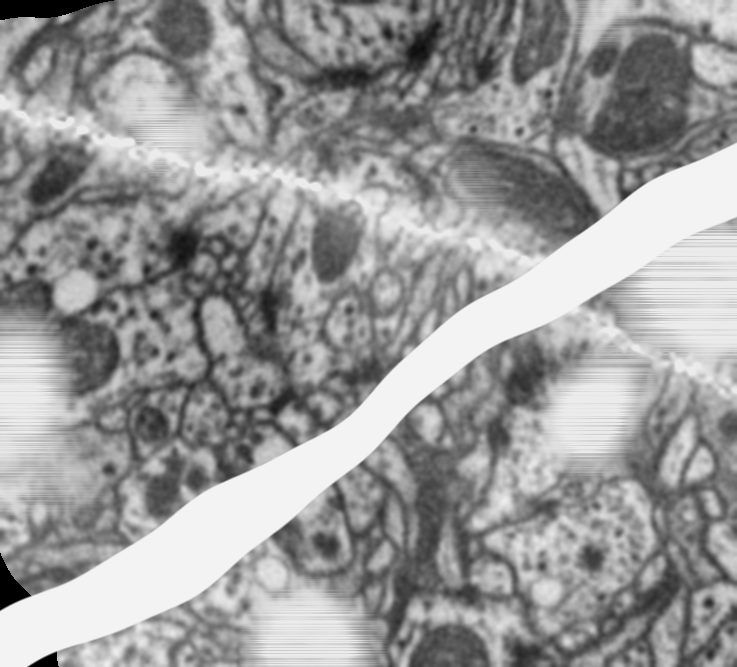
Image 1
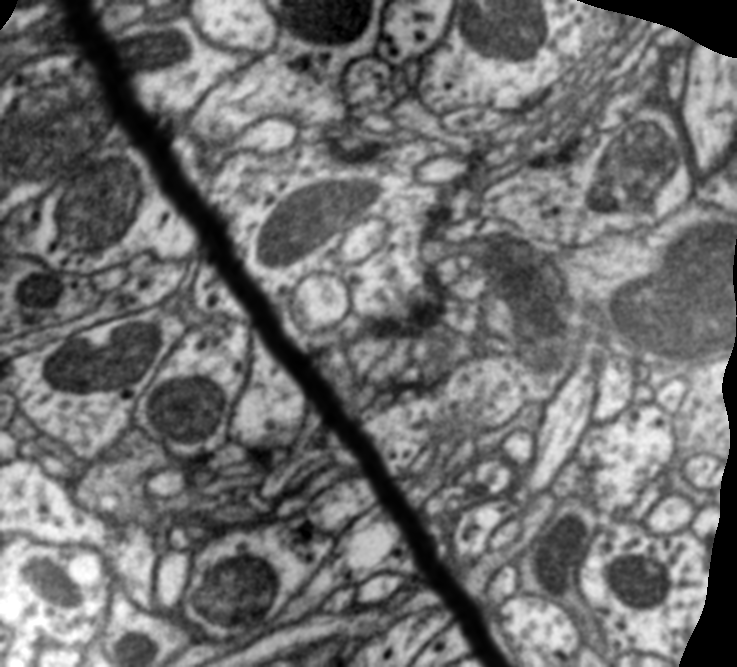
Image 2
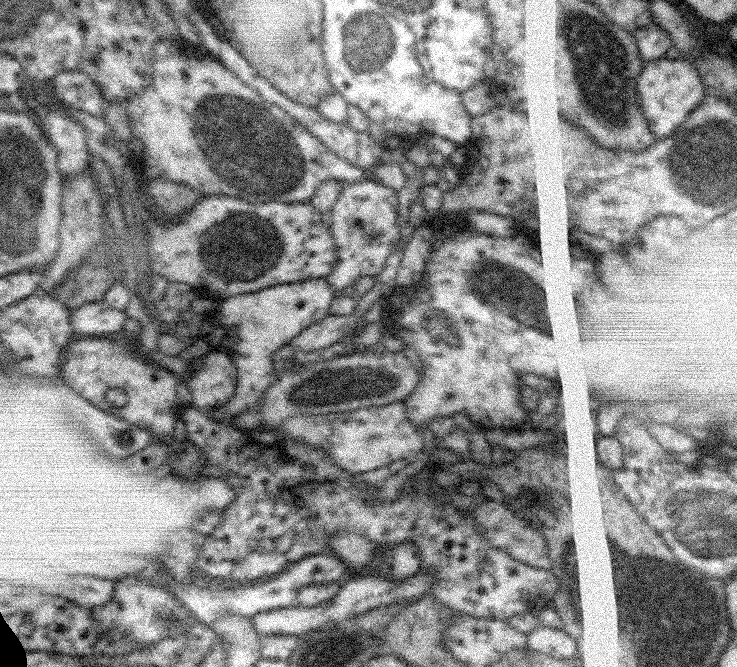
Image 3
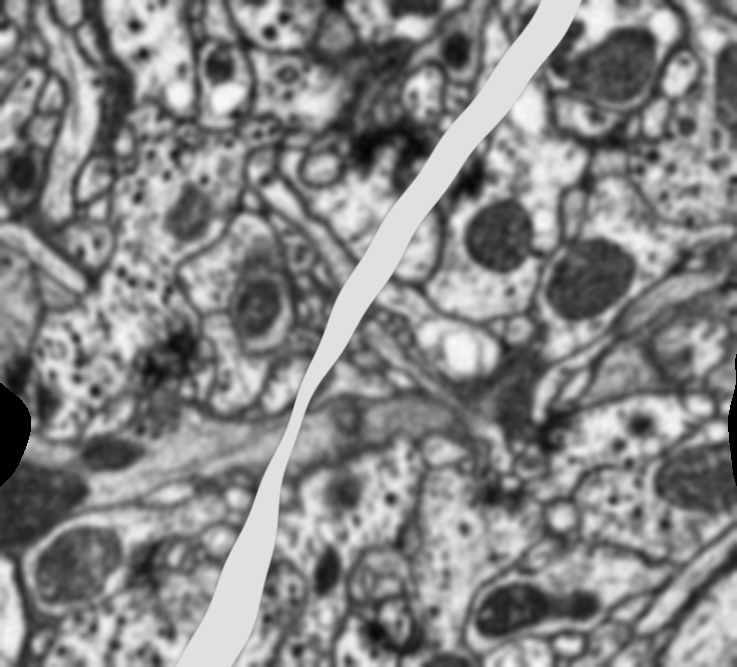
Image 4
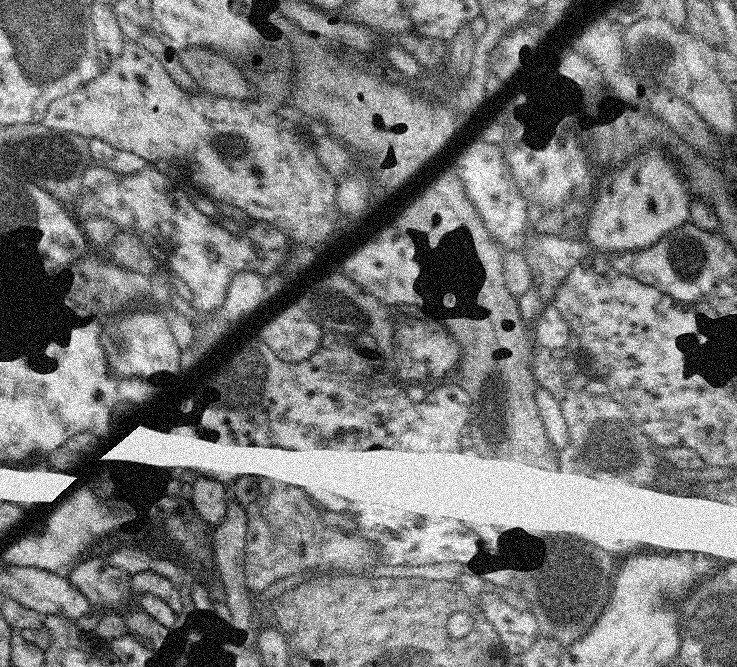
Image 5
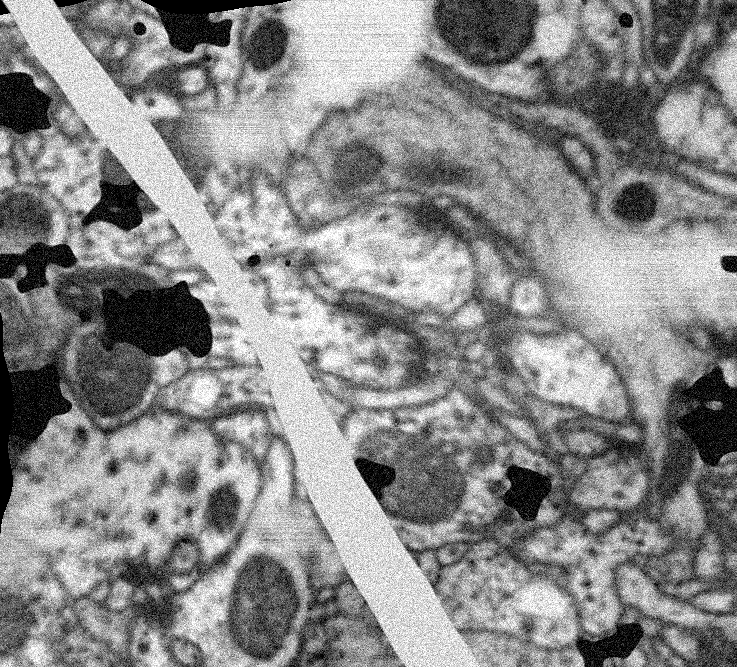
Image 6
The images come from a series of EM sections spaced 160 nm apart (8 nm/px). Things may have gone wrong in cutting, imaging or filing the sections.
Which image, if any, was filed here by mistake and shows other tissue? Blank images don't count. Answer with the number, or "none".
none

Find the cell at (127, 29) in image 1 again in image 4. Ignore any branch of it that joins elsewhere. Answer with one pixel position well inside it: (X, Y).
(468, 536)

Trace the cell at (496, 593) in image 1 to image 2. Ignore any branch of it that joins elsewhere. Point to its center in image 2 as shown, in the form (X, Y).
(335, 507)

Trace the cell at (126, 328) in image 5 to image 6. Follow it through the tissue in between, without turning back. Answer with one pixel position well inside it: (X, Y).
(251, 428)

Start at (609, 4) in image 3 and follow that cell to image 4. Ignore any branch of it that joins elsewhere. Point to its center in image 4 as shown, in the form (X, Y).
(604, 642)

